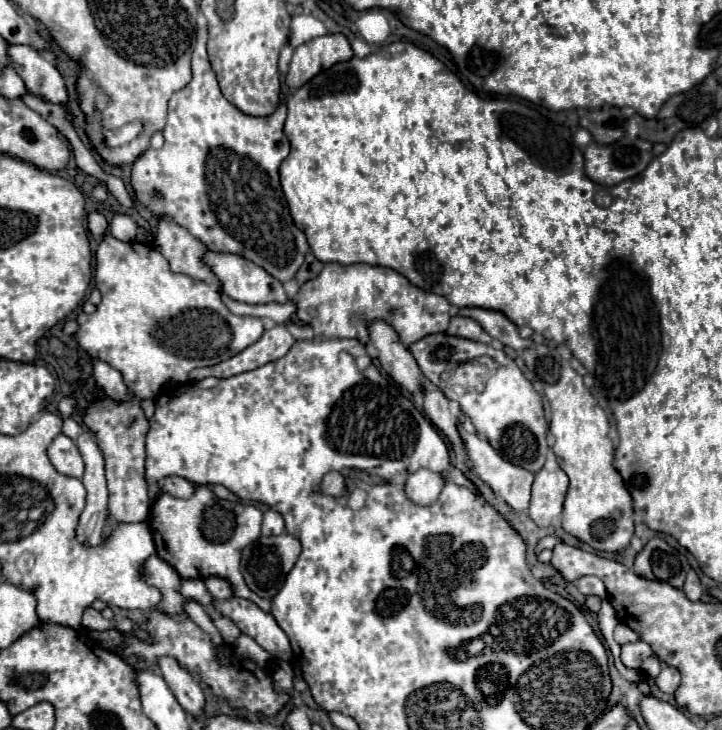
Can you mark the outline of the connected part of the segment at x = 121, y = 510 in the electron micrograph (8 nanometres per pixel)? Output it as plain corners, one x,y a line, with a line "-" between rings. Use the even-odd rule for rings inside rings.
133,397
125,403
117,403
113,399
99,401
83,411
85,425
95,433
99,447
105,455
105,471
109,485
109,511
113,523
127,521
145,521
149,515
151,499
145,481
145,435
149,423

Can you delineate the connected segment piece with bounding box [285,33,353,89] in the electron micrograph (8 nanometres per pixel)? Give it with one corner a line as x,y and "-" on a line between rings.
341,33
311,39
295,49
285,83
297,89
303,83
307,83
311,77
315,77
323,67
333,67
335,63
347,61
351,57
353,49
347,37

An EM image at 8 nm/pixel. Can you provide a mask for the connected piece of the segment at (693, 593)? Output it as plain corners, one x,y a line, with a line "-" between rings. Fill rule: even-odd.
691,569
687,573
687,579
685,579
685,585
683,585
683,591
685,595
691,599
691,601
699,601
701,599
701,593
703,593
703,587
701,587
701,581
697,577
697,573

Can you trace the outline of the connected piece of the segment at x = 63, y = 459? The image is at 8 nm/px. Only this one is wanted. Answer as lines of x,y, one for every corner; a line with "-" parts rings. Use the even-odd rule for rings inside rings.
57,435
49,445
49,459
53,467
67,477
81,479
83,477
83,459
77,451
77,445
67,435

